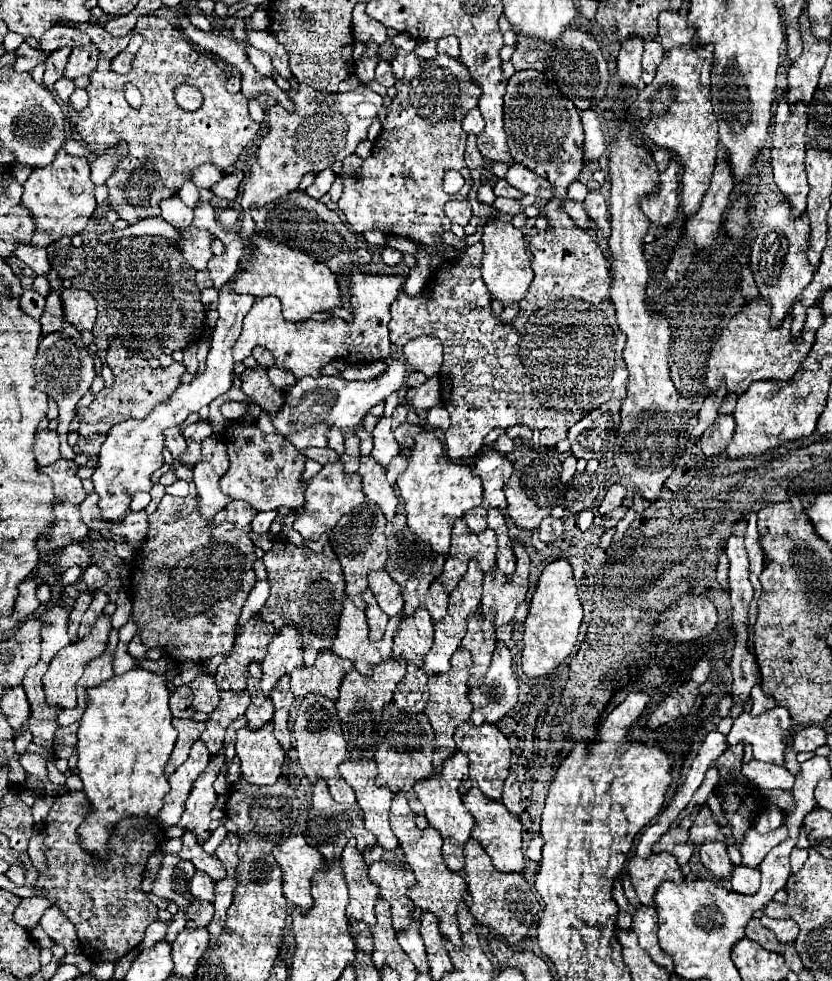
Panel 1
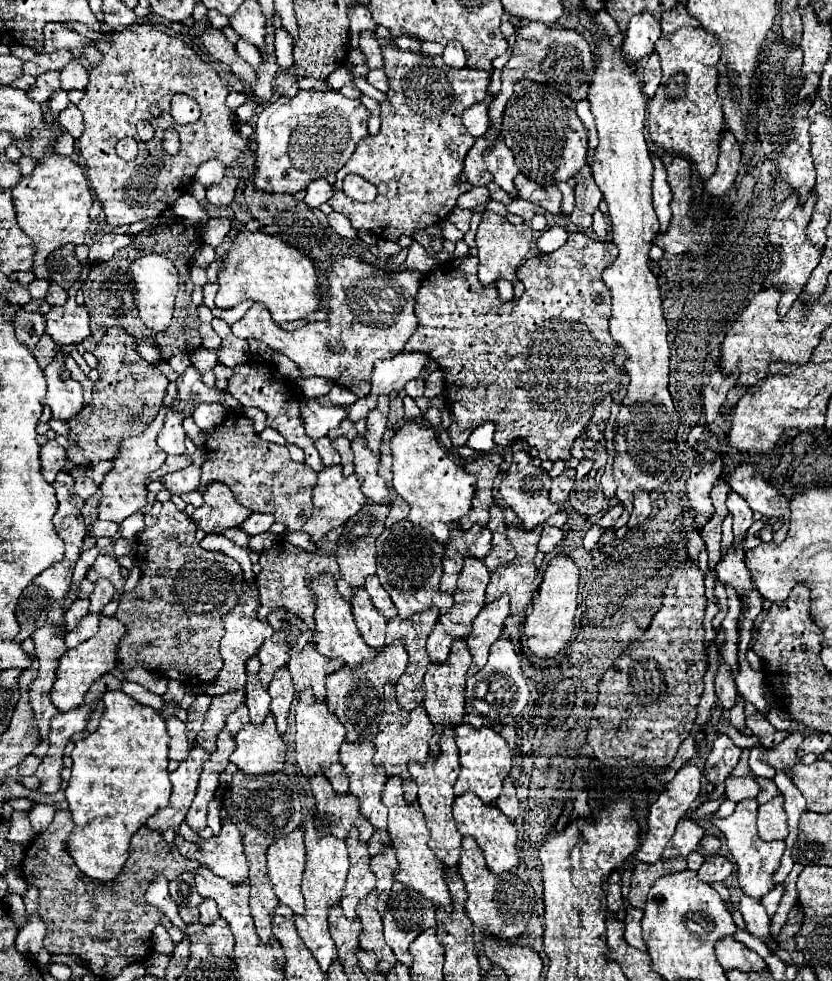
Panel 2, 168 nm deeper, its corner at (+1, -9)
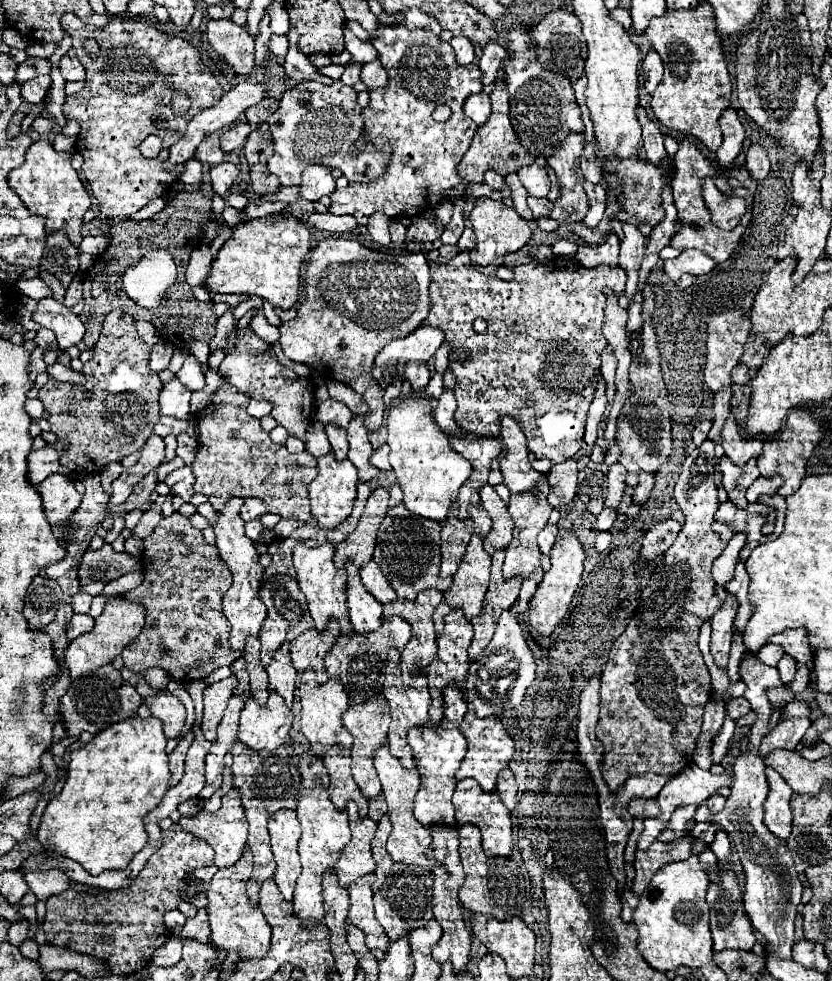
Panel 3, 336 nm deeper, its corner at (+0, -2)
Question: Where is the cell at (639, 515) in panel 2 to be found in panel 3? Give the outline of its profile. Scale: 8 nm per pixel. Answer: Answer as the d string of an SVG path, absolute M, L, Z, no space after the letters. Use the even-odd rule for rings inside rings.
M641 473L639 475L639 483L637 483L635 493L633 493L633 503L635 505L643 505L649 499L653 483L655 483L655 477L651 473Z

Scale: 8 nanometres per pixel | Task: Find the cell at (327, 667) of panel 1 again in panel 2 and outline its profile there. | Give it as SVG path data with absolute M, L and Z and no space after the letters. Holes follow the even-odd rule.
M314 644L304 646L304 650L288 660L288 670L294 680L294 690L302 692L304 688L312 688L314 696L320 698L320 702L326 700L326 676L336 672L338 668L344 666L340 658L326 658L320 656Z

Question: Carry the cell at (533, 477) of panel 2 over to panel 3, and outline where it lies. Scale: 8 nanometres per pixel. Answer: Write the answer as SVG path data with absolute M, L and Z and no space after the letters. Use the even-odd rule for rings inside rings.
M503 417L501 419L501 437L507 447L505 457L499 463L505 487L511 493L529 491L529 493L537 495L539 483L545 479L543 479L543 473L535 471L529 463L527 437L523 435L519 423L511 417Z

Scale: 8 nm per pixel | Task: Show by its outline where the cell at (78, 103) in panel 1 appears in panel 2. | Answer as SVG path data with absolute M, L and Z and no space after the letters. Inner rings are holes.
M70 104L66 110L60 112L58 116L58 122L64 126L66 132L70 132L74 138L80 138L82 132L84 132L84 122L82 122L82 112Z

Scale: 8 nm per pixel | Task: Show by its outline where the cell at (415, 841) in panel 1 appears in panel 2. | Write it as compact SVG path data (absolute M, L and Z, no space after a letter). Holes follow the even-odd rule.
M390 776L386 780L384 790L382 790L382 802L388 808L388 834L390 834L390 842L396 848L396 860L398 860L398 870L396 870L394 878L398 882L402 882L404 886L416 888L434 906L442 906L450 912L452 910L452 900L450 900L450 894L448 894L446 880L442 876L444 864L428 848L428 840L430 840L428 826L424 822L424 816L420 814L418 804L408 804L404 800L402 778L400 776Z

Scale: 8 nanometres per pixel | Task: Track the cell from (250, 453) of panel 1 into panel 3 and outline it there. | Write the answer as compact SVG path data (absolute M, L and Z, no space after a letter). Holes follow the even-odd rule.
M225 383L211 397L209 405L197 413L199 423L199 449L193 461L193 473L197 477L195 491L207 495L209 503L217 509L225 505L229 497L257 497L265 501L269 513L277 513L285 519L309 521L307 487L317 477L317 457L303 451L293 455L285 445L277 445L263 431L259 419L247 415L247 397L235 387Z

